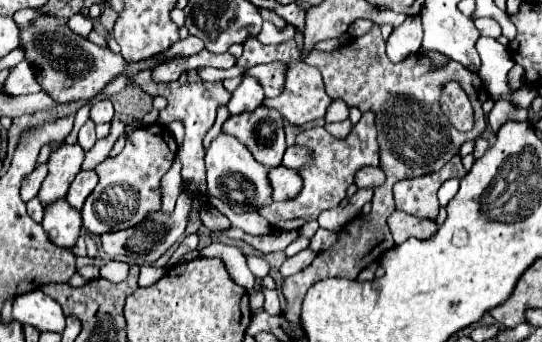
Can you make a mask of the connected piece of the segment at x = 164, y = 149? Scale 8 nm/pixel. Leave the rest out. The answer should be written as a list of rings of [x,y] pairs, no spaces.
[[[160,125],[160,133],[154,133],[152,127],[136,129],[122,153],[114,159],[106,159],[96,165],[98,185],[88,195],[82,207],[84,227],[92,235],[104,235],[110,231],[128,229],[140,223],[150,211],[160,209],[160,179],[170,169],[172,159],[176,155],[176,141],[168,135],[168,131]]]

